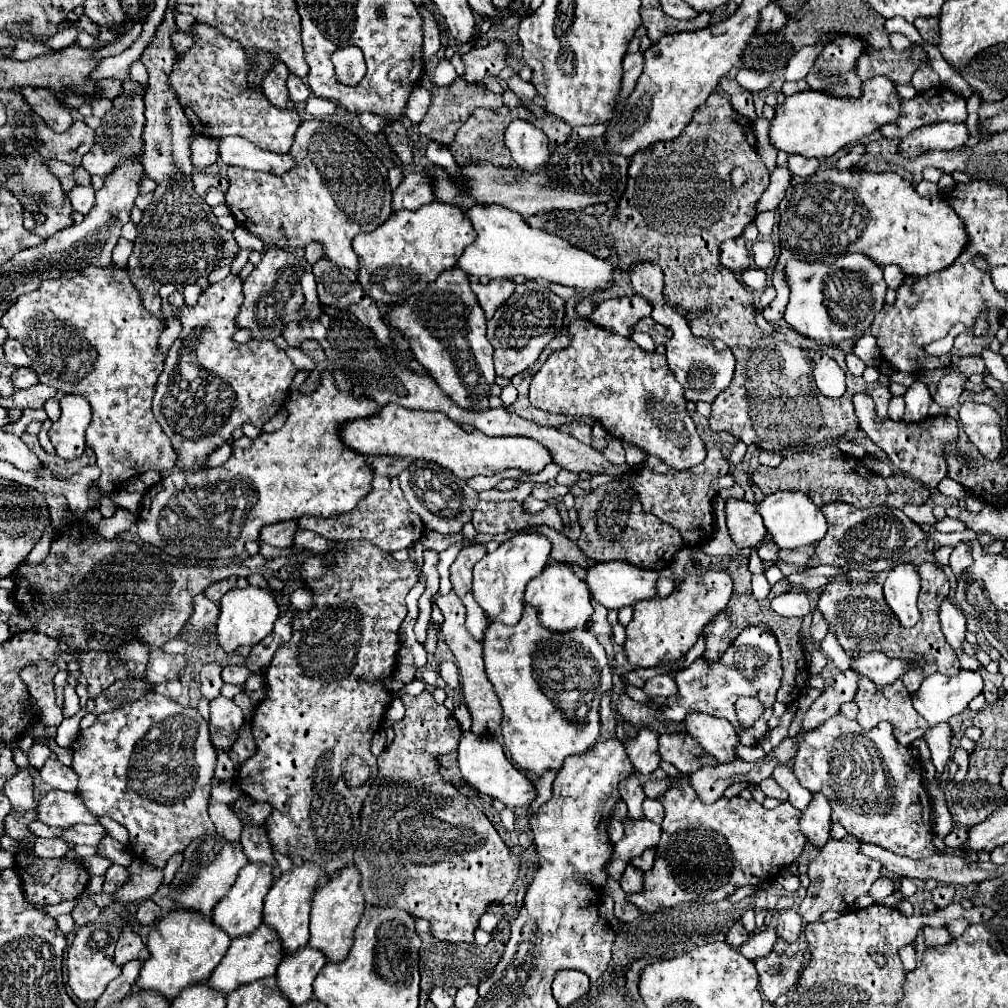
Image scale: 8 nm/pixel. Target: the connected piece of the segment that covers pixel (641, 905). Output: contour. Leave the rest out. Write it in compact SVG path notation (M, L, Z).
M684 777L672 779L672 785L658 799L666 813L654 867L644 871L644 889L628 895L628 901L642 913L654 913L662 907L676 907L696 899L728 899L744 885L760 885L774 879L778 869L798 859L806 843L798 827L802 813L788 801L772 811L742 797L720 797L706 805Z

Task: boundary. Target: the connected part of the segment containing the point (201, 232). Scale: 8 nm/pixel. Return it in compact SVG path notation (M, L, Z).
M166 11L164 23L158 27L154 41L144 49L142 63L148 69L150 81L144 93L146 105L146 127L144 127L144 155L142 165L146 177L158 183L154 191L154 201L146 207L142 221L136 225L136 245L128 263L128 273L138 289L144 307L156 313L162 307L158 289L164 283L190 283L190 279L200 279L210 275L224 259L238 257L240 249L232 235L218 225L210 205L192 187L192 161L190 161L190 121L182 113L174 91L168 85L168 75L174 65L174 49L170 45L170 35L176 31L174 11Z

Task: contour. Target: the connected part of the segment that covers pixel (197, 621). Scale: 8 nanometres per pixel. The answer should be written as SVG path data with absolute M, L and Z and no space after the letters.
M204 593L194 597L194 613L192 613L192 625L196 629L214 629L218 619L220 607L212 603Z

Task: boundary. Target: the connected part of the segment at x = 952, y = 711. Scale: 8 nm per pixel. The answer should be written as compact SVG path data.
M960 671L954 677L934 673L926 677L920 689L912 695L914 709L928 721L938 725L954 715L960 715L968 703L980 695L984 681L978 671Z

